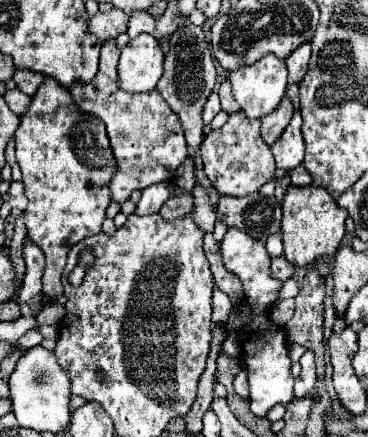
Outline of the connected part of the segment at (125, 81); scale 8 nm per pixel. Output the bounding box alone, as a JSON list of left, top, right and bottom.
[121,35,163,93]

